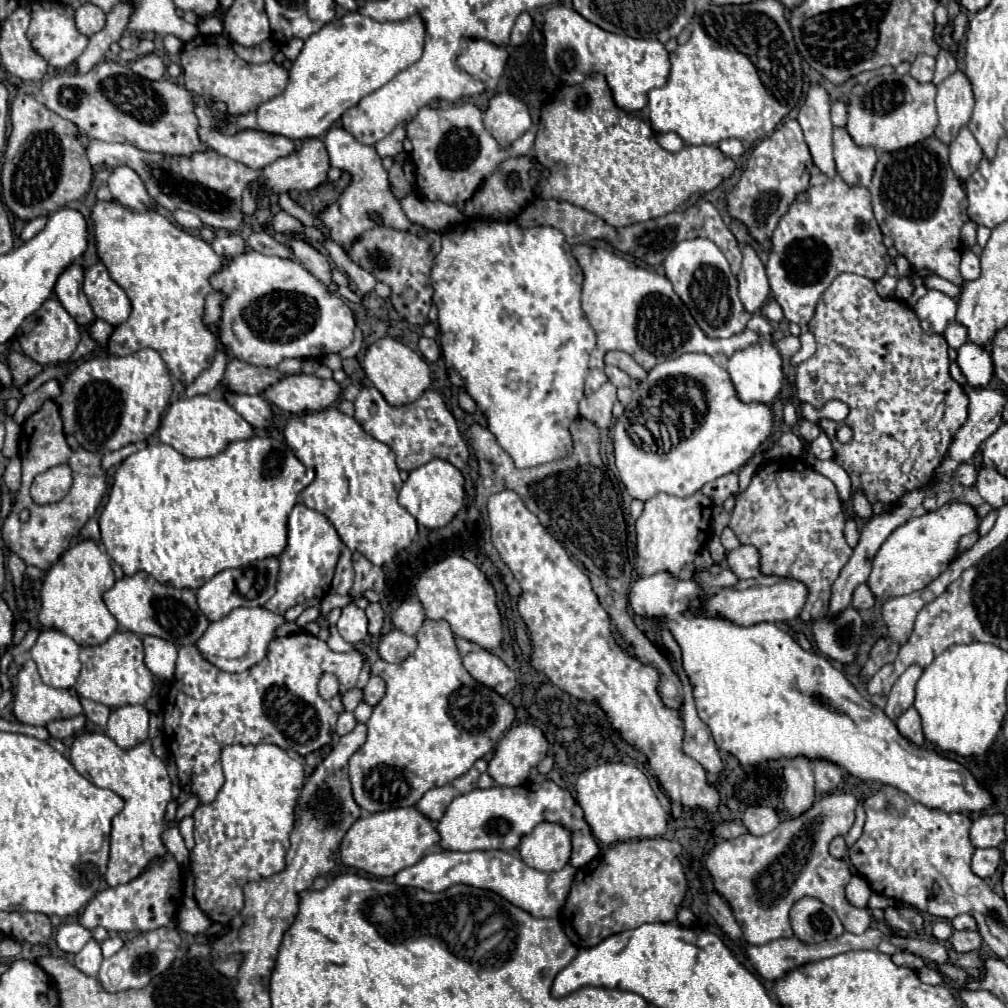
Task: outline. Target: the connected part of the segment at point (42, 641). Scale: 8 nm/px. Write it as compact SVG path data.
M42 630L30 654L38 666L42 682L54 688L72 688L78 680L80 646L58 630Z

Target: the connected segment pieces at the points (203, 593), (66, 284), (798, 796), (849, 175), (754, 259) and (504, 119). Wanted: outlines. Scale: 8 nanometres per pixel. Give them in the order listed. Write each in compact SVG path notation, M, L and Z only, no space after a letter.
M222 570L212 580L208 580L196 594L198 594L198 606L208 616L210 622L222 620L238 606L252 604L252 600L244 598L238 592L232 570Z
M72 264L64 270L64 274L56 282L56 296L60 304L66 308L66 312L80 324L80 326L90 326L96 316L92 312L92 306L88 298L82 292L82 280L84 280L84 270L80 264Z
M806 756L792 758L792 764L784 766L784 782L784 806L792 816L800 816L800 812L806 812L814 804L812 760Z
M834 128L836 170L848 184L870 184L878 154L872 146L856 146L846 128Z
M752 246L742 248L742 268L738 272L738 284L740 284L740 300L748 312L756 312L768 298L770 286L768 286L768 276L766 268L756 254Z
M498 92L498 94L494 94L490 98L488 110L484 112L484 126L498 140L500 146L508 146L516 138L520 138L524 132L528 132L528 128L532 126L532 118L530 118L530 112L528 112L526 104L516 94L512 94L512 92Z

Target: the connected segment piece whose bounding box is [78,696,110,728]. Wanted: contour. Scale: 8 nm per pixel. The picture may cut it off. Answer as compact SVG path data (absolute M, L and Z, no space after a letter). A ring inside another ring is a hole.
M78 696L78 700L80 700L82 708L84 708L86 718L88 718L90 722L94 722L94 724L98 724L98 726L104 728L106 722L108 722L108 716L110 716L110 708L104 706L104 704L98 704L98 702L94 702L94 700L88 700L88 698L80 698L80 696Z

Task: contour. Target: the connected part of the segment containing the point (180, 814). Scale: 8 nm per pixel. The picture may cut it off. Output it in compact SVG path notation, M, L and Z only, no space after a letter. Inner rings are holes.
M190 796L184 804L180 804L180 806L178 806L176 822L180 822L180 820L182 820L182 818L186 818L186 816L190 816L190 814L196 810L196 806L198 806L198 798L196 798L196 796Z

